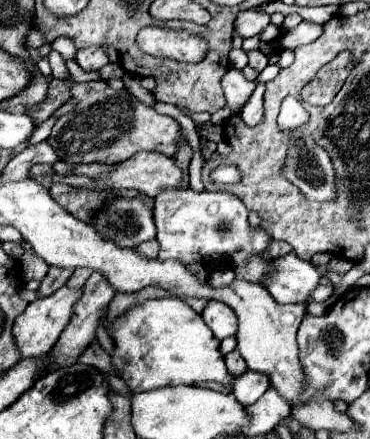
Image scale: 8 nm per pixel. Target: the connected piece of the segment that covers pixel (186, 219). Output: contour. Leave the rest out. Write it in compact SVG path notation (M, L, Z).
M187 188L160 193L154 203L154 221L158 229L156 239L160 243L158 261L176 259L184 265L200 263L208 271L228 267L236 273L236 279L262 285L264 279L274 273L272 257L266 257L272 237L262 227L252 227L246 215L246 205L228 191L196 192Z

